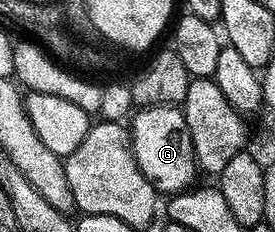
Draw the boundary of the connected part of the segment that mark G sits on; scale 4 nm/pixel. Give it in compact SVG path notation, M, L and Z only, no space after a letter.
M144 106L133 111L128 122L130 150L140 172L162 196L173 196L195 181L196 163L192 136L183 111L177 106Z

